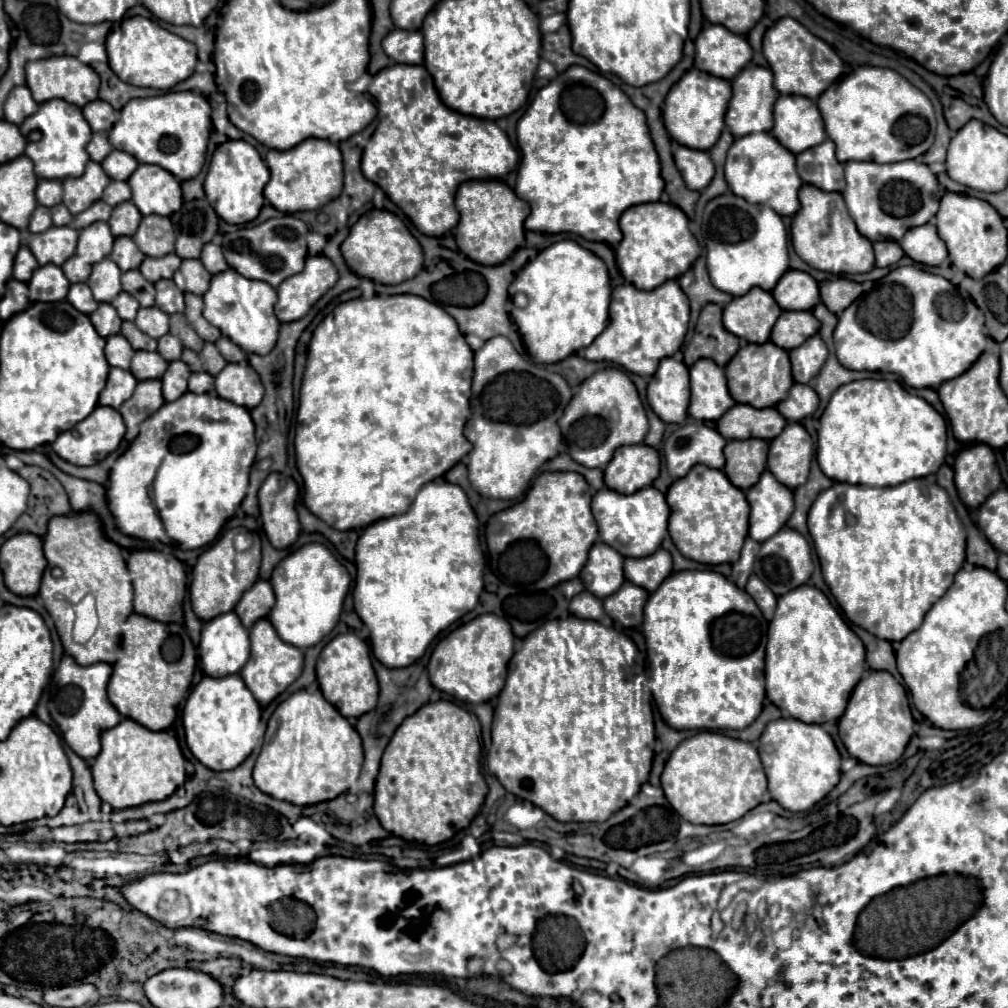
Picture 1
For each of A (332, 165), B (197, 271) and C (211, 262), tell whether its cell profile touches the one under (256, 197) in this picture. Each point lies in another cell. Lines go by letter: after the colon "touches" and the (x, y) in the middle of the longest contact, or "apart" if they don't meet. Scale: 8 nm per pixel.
A: touches (268, 180)
B: apart
C: apart

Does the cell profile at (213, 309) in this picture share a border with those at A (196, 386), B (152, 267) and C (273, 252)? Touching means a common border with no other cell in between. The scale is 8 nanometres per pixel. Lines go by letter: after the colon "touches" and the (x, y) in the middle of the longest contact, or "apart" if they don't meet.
A: apart
B: apart
C: touches (252, 278)

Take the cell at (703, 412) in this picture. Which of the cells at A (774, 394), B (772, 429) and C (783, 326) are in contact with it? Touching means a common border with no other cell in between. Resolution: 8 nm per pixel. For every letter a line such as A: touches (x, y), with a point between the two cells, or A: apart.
A: touches (727, 386)
B: touches (724, 413)
C: apart

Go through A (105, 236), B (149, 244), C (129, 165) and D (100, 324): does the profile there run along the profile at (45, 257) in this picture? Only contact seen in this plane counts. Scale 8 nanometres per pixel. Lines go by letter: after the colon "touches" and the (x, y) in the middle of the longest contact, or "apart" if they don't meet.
A: touches (77, 241)
B: apart
C: apart
D: apart

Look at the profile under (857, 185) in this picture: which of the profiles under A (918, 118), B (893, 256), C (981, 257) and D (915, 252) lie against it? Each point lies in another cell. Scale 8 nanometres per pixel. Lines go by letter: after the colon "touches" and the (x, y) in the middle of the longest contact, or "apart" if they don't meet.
A: touches (881, 162)
B: touches (886, 239)
C: touches (939, 205)
D: touches (915, 226)

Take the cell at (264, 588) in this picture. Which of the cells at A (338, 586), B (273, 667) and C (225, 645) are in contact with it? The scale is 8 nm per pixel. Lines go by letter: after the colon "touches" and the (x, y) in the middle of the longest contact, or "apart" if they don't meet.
A: touches (274, 597)
B: touches (256, 621)
C: touches (240, 620)

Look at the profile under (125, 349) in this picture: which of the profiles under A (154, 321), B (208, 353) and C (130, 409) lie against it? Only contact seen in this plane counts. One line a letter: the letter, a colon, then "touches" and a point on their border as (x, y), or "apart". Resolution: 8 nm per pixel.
A: apart
B: apart
C: apart

